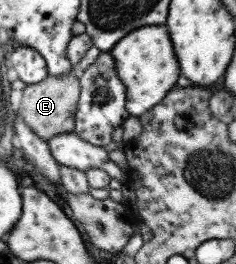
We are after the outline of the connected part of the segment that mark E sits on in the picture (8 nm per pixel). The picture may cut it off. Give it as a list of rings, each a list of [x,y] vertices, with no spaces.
[[[72,70],[68,74],[55,77],[48,75],[40,82],[26,85],[22,90],[19,107],[16,111],[26,126],[38,138],[47,140],[55,134],[72,133],[74,128],[75,110],[79,97],[79,71]]]

